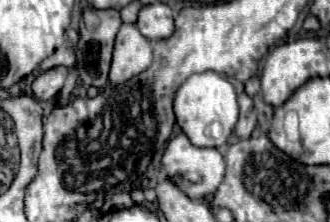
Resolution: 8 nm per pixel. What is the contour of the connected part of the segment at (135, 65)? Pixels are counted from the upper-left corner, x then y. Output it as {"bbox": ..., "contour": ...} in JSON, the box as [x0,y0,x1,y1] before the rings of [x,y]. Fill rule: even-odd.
{"bbox":[109,24,151,86],"contour":[[[123,24],[115,38],[109,82],[113,86],[125,84],[151,66],[151,56],[151,42],[137,30],[135,24]]]}

